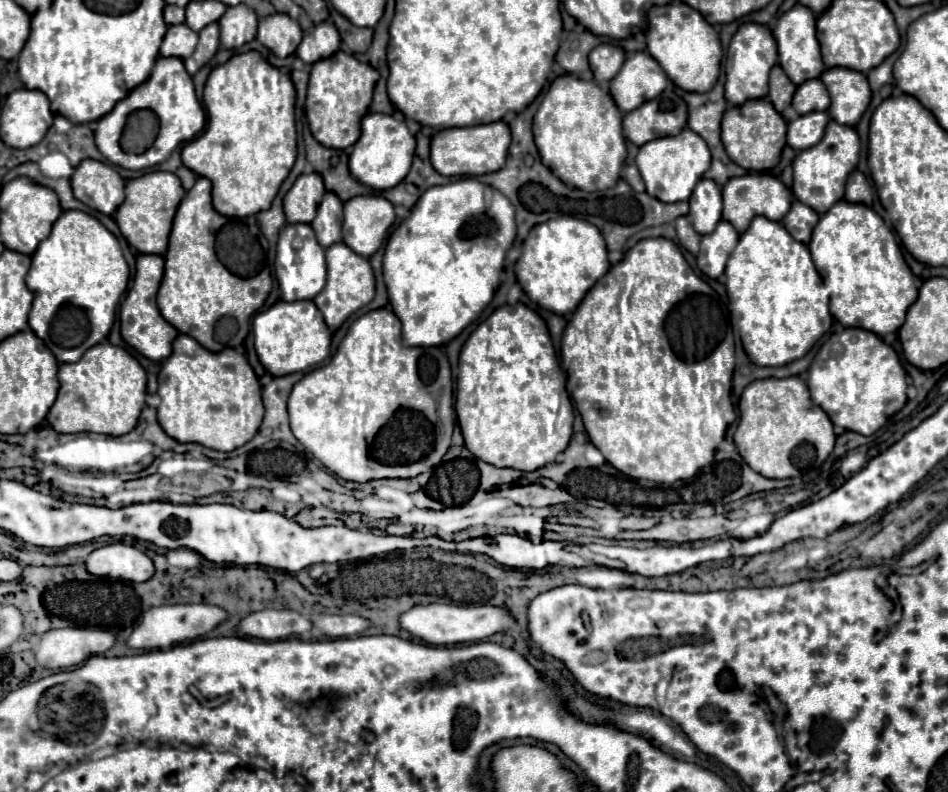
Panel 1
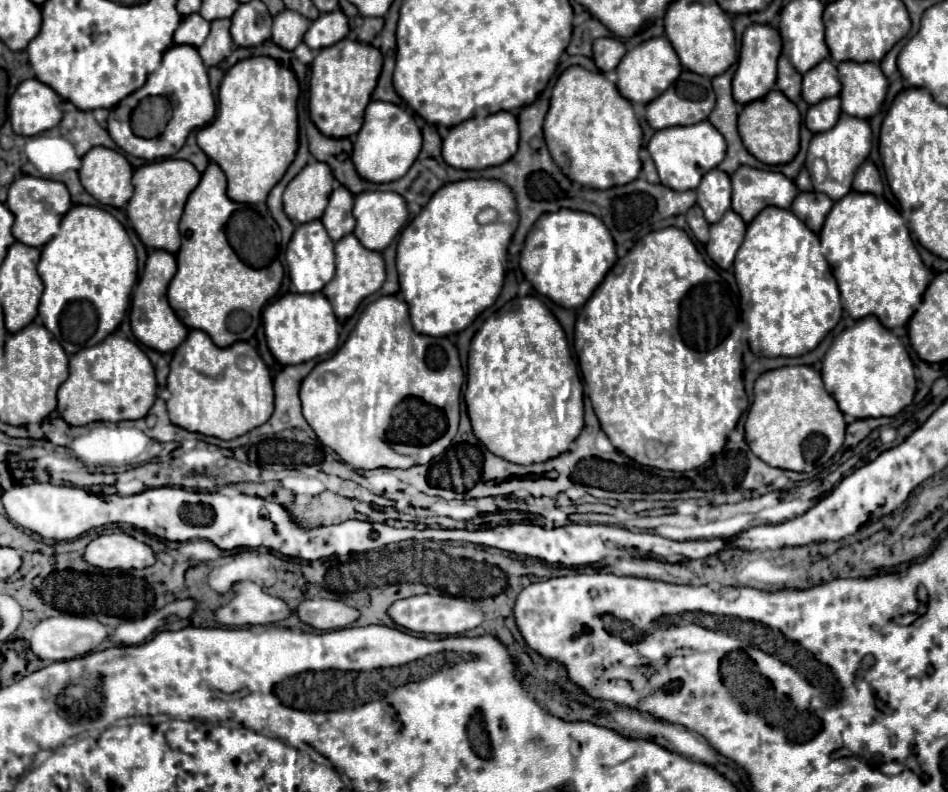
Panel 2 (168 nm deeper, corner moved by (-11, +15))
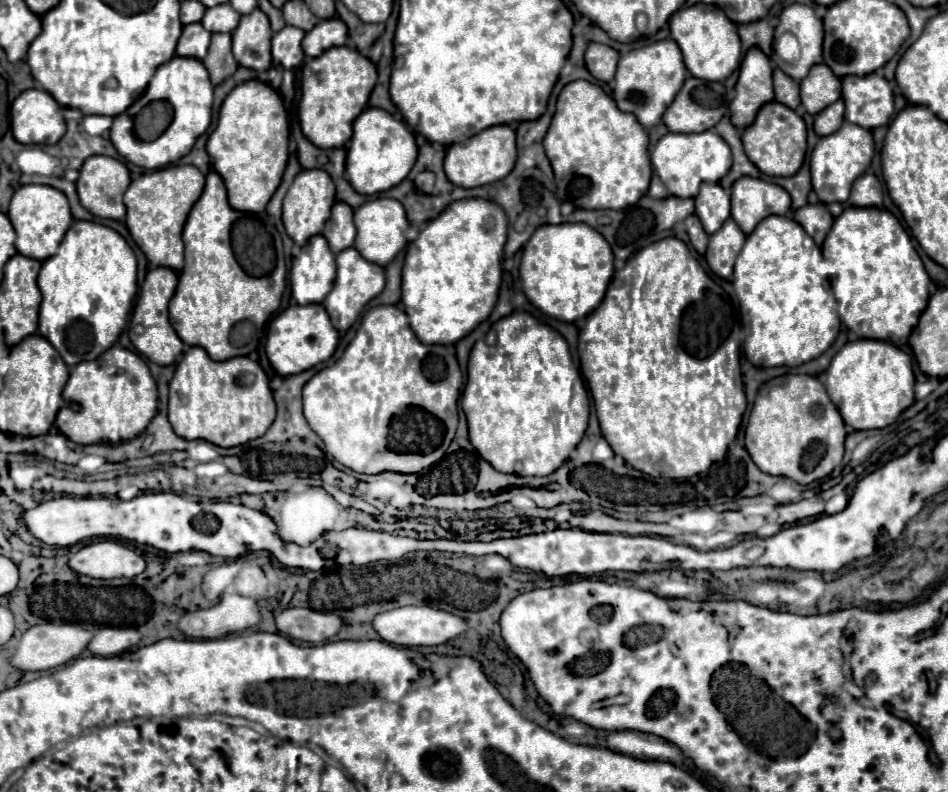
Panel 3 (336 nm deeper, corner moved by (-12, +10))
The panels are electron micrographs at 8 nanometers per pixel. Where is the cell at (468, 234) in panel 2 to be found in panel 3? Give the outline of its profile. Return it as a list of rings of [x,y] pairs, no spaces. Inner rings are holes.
[[[472,197],[450,203],[436,219],[430,219],[424,225],[424,229],[412,243],[408,243],[402,267],[402,303],[412,331],[422,343],[456,343],[492,313],[502,283],[500,263],[506,245],[506,233],[508,219],[504,209],[490,199]],[[490,217],[494,219],[492,227],[488,227]]]

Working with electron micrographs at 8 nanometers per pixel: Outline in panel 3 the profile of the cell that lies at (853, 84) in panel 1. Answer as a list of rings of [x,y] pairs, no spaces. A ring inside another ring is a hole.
[[[882,73],[844,77],[842,99],[846,103],[846,121],[852,121],[864,129],[886,125],[894,113],[892,89]]]

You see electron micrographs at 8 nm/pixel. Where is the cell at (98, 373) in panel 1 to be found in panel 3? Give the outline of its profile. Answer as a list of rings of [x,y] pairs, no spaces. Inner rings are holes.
[[[112,345],[108,351],[104,351],[94,361],[82,361],[80,365],[74,365],[70,369],[70,379],[62,391],[62,399],[64,399],[64,405],[58,411],[56,427],[70,441],[78,441],[78,445],[102,443],[102,441],[118,443],[124,439],[132,439],[146,429],[146,425],[152,421],[158,409],[156,381],[152,379],[148,365],[142,361],[138,353],[124,349],[120,345]]]

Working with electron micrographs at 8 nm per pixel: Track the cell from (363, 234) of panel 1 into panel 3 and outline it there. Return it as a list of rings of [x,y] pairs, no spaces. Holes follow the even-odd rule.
[[[380,197],[380,199],[374,199],[374,201],[366,201],[358,209],[354,209],[354,221],[356,221],[356,229],[358,229],[354,247],[358,249],[358,253],[362,257],[364,257],[364,251],[366,251],[366,261],[370,261],[370,263],[384,267],[406,245],[406,229],[410,227],[410,223],[406,219],[406,211],[404,211],[402,203],[396,201],[396,199]]]

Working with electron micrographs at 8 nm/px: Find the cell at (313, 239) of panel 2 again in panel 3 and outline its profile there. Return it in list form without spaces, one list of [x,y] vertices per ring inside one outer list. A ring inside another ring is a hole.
[[[324,235],[310,237],[300,249],[300,255],[292,259],[290,267],[290,287],[292,297],[300,305],[322,303],[332,289],[336,277],[334,253],[328,249]]]

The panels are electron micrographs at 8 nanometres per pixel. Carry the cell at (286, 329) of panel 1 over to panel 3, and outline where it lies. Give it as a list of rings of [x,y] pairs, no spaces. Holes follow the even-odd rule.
[[[320,303],[312,305],[290,305],[268,323],[266,355],[278,375],[296,375],[314,365],[330,359],[338,345],[338,333],[330,323],[326,309]]]

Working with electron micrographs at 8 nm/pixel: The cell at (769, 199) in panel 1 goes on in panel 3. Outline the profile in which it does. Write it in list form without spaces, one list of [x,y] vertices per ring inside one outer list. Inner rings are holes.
[[[740,177],[732,185],[732,219],[748,235],[754,227],[768,215],[788,215],[790,213],[790,195],[780,185]]]

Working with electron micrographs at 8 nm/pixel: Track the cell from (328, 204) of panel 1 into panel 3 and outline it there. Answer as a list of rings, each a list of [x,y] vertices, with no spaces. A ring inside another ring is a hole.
[[[336,201],[336,205],[332,207],[332,215],[324,225],[322,235],[326,237],[334,253],[352,247],[354,237],[356,237],[356,227],[352,221],[352,207],[344,205],[344,201]]]

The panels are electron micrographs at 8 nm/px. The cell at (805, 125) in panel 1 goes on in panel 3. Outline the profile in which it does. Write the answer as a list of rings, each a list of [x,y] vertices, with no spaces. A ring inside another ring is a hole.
[[[838,99],[836,103],[828,105],[824,111],[820,111],[814,119],[814,131],[822,135],[832,135],[836,129],[840,129],[844,121],[844,101]]]

